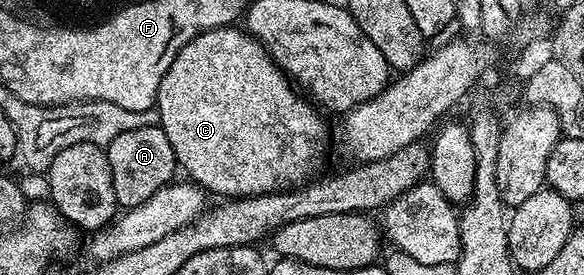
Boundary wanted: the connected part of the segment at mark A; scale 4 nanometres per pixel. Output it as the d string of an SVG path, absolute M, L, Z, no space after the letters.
M136 125L127 131L112 134L110 143L105 147L109 169L113 173L115 202L123 209L141 205L176 178L177 164L169 137L165 137L163 128L158 125L143 126Z

